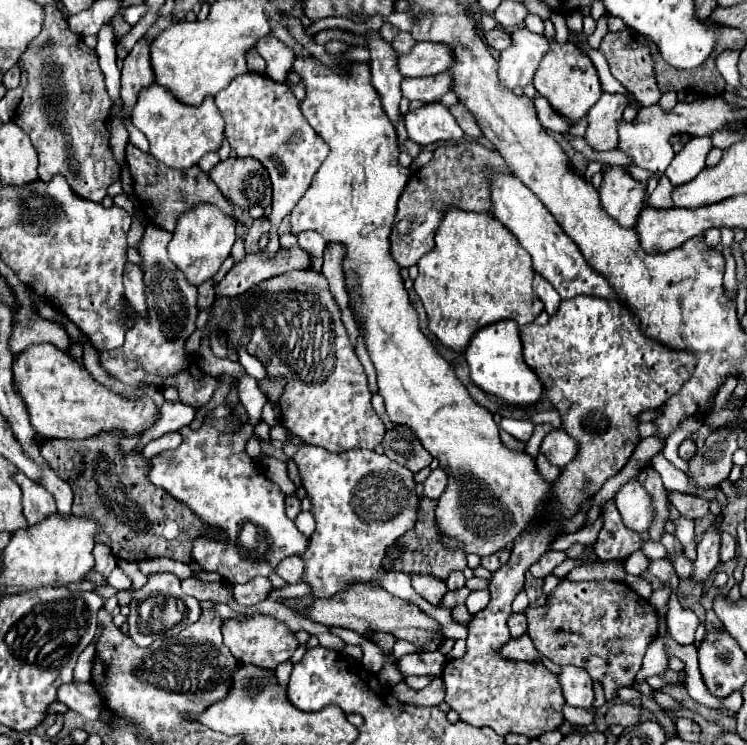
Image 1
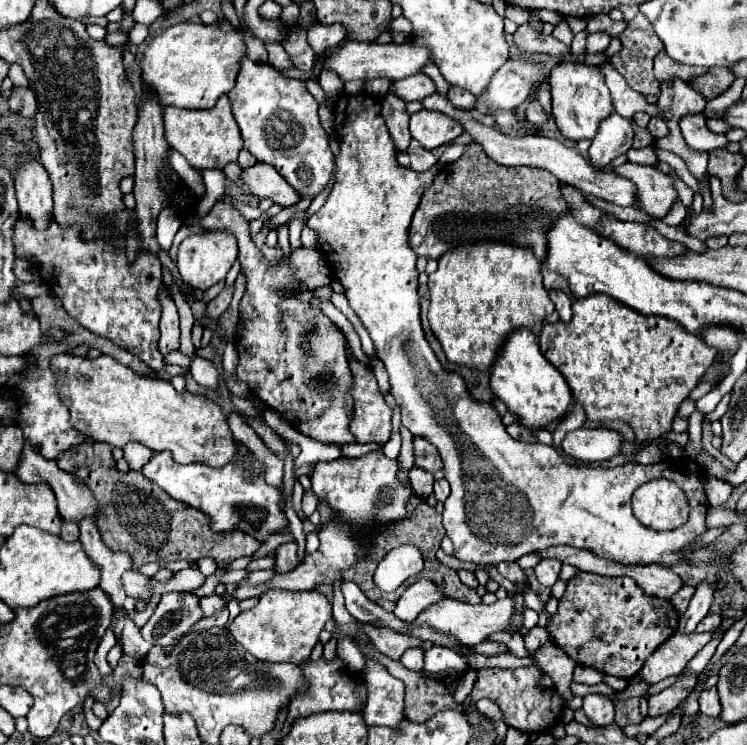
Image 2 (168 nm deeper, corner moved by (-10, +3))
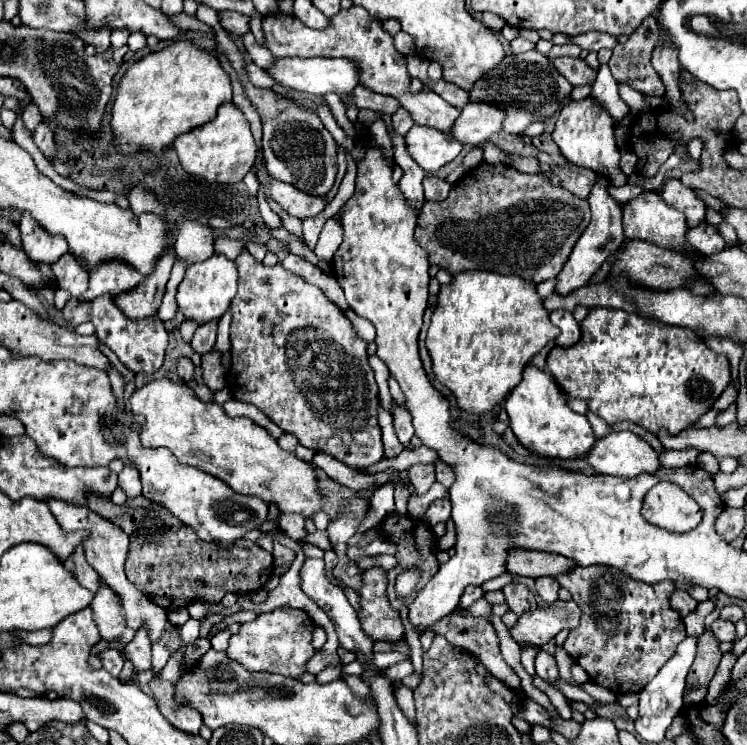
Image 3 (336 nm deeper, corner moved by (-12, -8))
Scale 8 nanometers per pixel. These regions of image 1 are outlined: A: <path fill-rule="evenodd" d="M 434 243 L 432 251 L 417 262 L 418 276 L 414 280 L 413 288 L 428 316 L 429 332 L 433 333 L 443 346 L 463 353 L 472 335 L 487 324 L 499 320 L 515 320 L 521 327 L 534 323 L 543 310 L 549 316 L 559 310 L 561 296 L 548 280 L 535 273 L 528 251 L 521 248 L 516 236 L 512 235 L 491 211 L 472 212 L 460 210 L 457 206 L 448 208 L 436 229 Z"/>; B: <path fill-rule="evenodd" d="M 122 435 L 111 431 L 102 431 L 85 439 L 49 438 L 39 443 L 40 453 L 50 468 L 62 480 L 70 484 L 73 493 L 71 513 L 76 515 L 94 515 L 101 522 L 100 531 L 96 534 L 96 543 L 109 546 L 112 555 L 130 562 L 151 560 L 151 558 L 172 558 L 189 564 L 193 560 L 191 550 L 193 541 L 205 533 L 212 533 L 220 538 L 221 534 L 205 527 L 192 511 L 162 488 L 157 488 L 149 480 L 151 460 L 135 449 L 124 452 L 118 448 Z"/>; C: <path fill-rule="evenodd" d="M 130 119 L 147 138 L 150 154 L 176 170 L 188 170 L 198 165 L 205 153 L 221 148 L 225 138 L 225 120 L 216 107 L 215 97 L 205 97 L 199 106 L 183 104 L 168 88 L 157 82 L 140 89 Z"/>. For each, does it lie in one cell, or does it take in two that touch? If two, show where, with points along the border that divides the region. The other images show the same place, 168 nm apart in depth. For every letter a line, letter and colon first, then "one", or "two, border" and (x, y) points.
A: two, border (535, 273), (532, 277), (531, 285), (533, 291), (543, 304), (544, 309)
B: one
C: one

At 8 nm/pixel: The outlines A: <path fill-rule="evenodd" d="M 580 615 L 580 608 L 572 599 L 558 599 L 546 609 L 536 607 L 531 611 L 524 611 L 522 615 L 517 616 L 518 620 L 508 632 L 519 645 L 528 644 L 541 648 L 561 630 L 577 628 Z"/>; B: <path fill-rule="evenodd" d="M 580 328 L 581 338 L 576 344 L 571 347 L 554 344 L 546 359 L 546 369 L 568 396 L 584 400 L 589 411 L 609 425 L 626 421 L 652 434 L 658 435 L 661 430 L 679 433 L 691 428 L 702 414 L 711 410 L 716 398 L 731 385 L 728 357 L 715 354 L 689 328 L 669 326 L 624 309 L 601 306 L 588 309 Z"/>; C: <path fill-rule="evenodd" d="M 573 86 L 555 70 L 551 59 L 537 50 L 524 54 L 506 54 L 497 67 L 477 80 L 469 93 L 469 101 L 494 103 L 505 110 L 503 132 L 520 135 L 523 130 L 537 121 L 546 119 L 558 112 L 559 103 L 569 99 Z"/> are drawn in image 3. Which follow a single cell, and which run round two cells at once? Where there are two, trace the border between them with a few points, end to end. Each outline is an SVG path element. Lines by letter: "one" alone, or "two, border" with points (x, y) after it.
A: one
B: one
C: one

